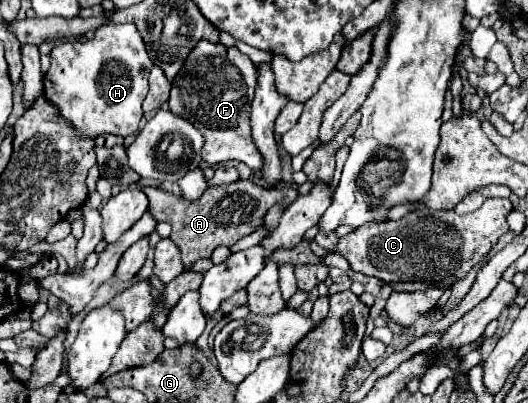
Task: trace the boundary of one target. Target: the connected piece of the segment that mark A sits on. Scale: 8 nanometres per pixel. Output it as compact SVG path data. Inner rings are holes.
M238 179L230 185L208 187L198 201L190 201L190 203L182 197L176 197L172 193L152 189L152 187L146 187L144 193L150 201L150 209L152 209L152 215L156 217L156 221L166 221L166 223L172 225L170 239L180 249L184 271L190 271L198 259L210 259L210 255L216 247L220 247L220 245L230 247L238 239L256 231L260 227L256 223L264 223L264 217L266 217L268 209L274 207L272 205L272 195L276 191L264 189L250 179L246 179L246 181ZM252 215L262 217L262 219L258 221Z

